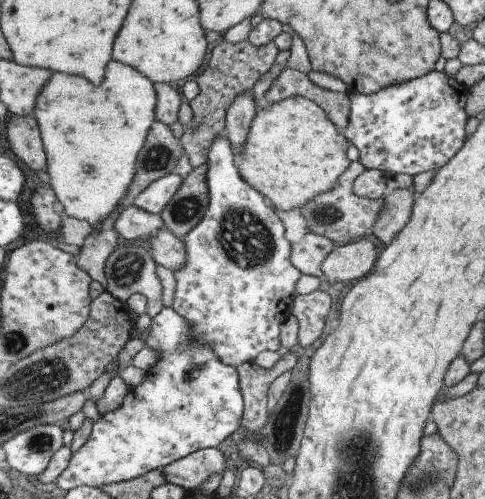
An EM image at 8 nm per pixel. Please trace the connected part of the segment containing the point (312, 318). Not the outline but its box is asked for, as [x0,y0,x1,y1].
[290,290,330,349]

